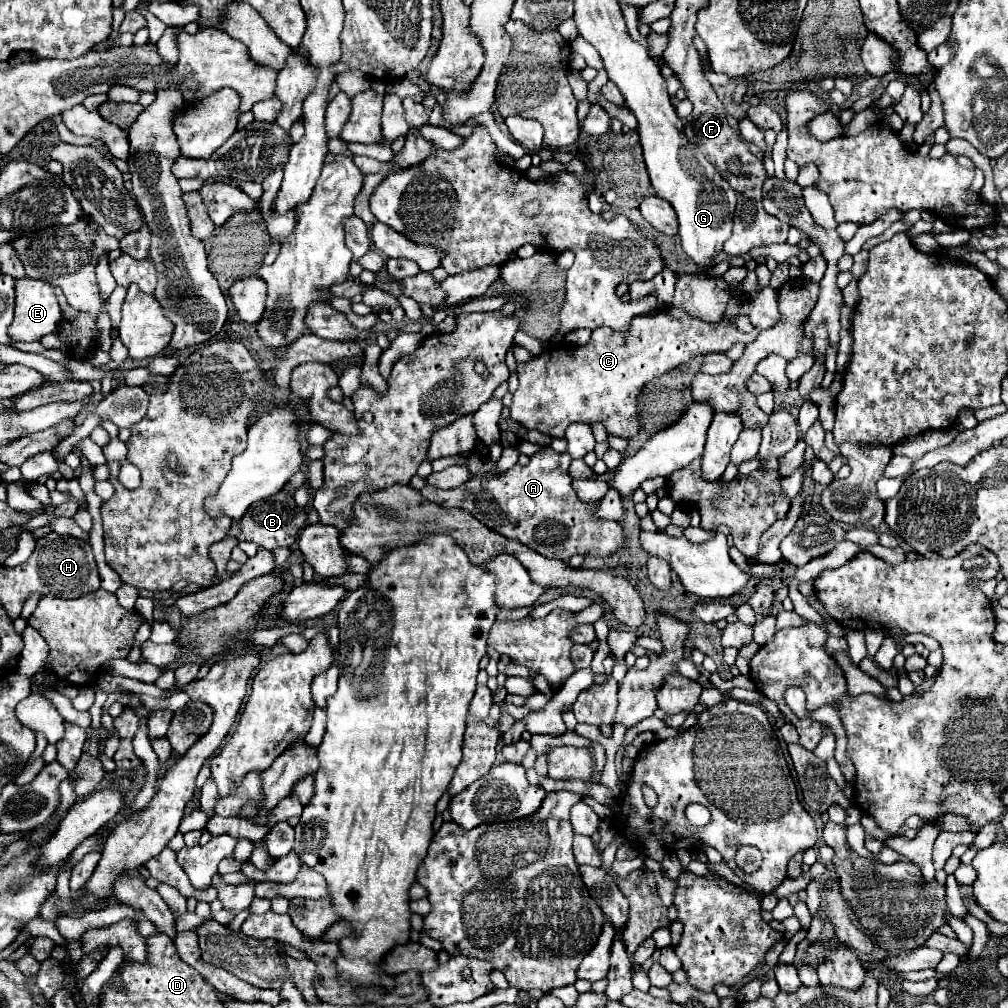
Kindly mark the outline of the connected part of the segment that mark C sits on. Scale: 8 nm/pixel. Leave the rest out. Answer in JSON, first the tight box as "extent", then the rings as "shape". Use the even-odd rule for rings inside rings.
{"extent":[510,286,780,440],"shape":[[[766,286],[754,300],[746,300],[746,296],[732,296],[726,320],[720,324],[708,324],[684,316],[680,308],[668,308],[654,316],[636,316],[624,332],[596,328],[586,346],[570,348],[556,344],[534,360],[518,364],[520,388],[514,392],[510,406],[512,420],[526,430],[534,428],[552,438],[562,438],[564,430],[574,422],[602,422],[608,434],[630,440],[638,434],[638,394],[646,382],[674,370],[694,356],[726,352],[736,342],[748,344],[762,330],[772,328],[776,320],[780,320],[776,290]],[[736,316],[748,316],[750,324],[758,332],[738,332],[732,322]]]}

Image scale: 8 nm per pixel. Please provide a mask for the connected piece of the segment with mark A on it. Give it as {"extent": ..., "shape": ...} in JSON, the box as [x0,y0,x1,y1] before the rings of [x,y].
{"extent":[422,446,624,562],"shape":[[[548,446],[536,452],[526,466],[514,464],[502,474],[496,472],[496,462],[482,452],[472,450],[466,458],[470,468],[468,482],[452,490],[426,486],[422,488],[422,496],[444,508],[464,508],[494,532],[518,540],[546,558],[558,558],[564,562],[576,554],[604,558],[622,548],[624,532],[620,524],[594,518],[598,506],[586,504],[576,496],[572,478],[568,476],[568,452],[560,454]]]}

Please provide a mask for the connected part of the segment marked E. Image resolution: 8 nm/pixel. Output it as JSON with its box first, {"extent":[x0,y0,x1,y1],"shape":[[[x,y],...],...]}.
{"extent":[8,280,62,342],"shape":[[[16,280],[16,312],[8,328],[12,342],[34,342],[54,332],[62,320],[58,300],[48,282]]]}

